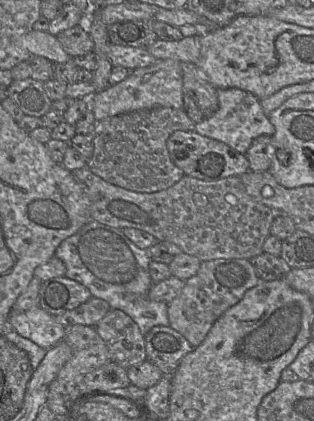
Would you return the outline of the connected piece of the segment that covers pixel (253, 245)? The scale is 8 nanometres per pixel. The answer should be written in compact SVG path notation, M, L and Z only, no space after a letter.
M87 166L71 172L78 181L88 188L92 220L112 228L142 230L155 237L157 242L173 243L183 253L193 255L201 261L233 258L250 260L263 253L263 244L270 235L270 227L275 218L273 210L248 195L240 176L231 176L219 180L200 180L184 175L176 184L165 190L154 193L140 193L103 180L91 172Z

